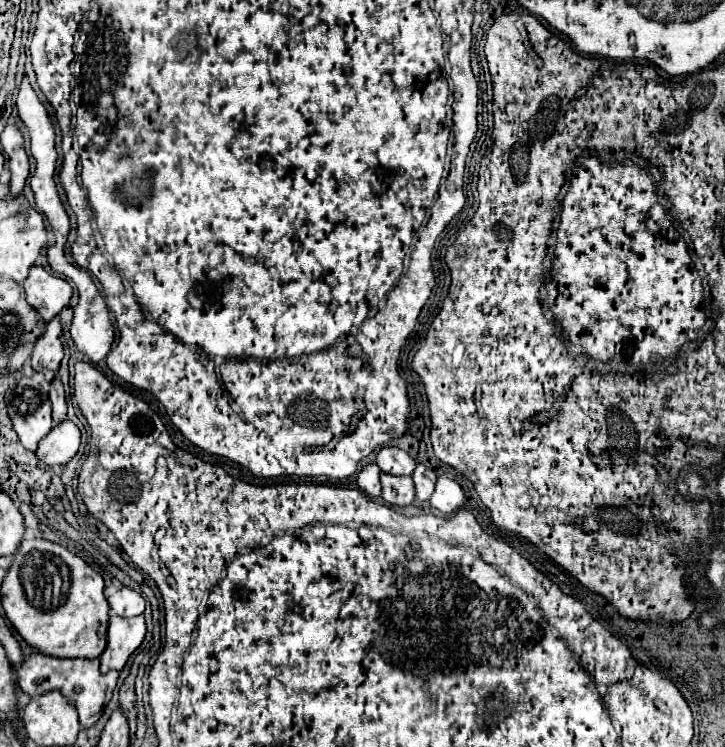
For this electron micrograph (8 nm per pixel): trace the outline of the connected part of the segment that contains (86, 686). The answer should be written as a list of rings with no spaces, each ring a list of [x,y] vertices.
[[[32,654],[30,658],[24,660],[22,668],[18,670],[18,686],[34,696],[40,696],[50,690],[60,690],[64,696],[76,702],[80,724],[90,728],[94,722],[102,716],[102,708],[111,699],[112,692],[117,685],[119,672],[111,670],[106,674],[100,672],[100,662],[96,660],[86,660],[86,658],[48,658],[42,654]]]

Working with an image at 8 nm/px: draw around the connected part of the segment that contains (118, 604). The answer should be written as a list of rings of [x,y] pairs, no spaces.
[[[128,586],[112,594],[108,598],[108,604],[110,604],[110,610],[116,612],[118,616],[138,616],[144,612],[144,598]]]

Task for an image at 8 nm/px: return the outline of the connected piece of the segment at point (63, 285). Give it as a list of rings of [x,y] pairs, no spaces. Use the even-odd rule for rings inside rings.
[[[40,264],[30,268],[22,286],[26,290],[26,300],[40,312],[44,322],[58,316],[72,296],[72,286],[64,278],[46,272]]]

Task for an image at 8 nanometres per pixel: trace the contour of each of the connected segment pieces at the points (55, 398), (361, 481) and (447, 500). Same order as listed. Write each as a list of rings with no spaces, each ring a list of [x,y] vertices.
[[[58,376],[50,382],[50,402],[52,402],[52,420],[54,420],[54,424],[58,424],[66,418],[64,388],[62,388],[62,382]]]
[[[366,464],[358,474],[358,486],[372,498],[380,496],[380,468],[376,464]]]
[[[440,476],[436,482],[436,488],[434,488],[434,494],[430,498],[430,504],[448,516],[454,510],[458,510],[462,506],[462,502],[464,502],[464,492],[462,492],[460,484],[446,476]]]

